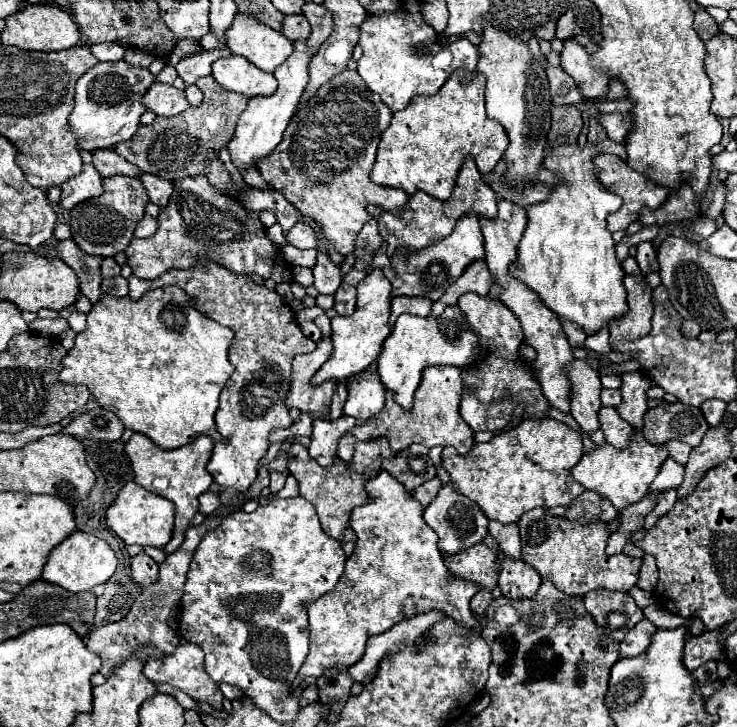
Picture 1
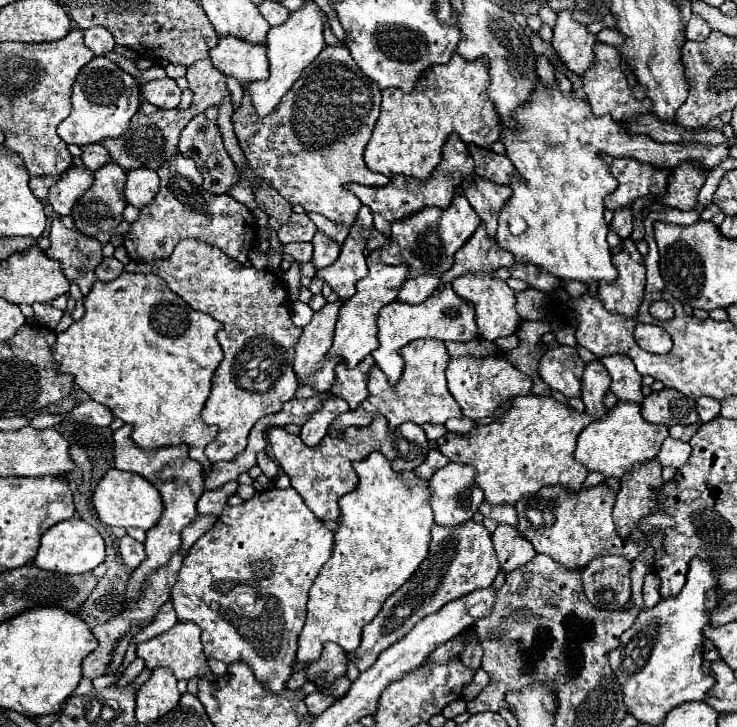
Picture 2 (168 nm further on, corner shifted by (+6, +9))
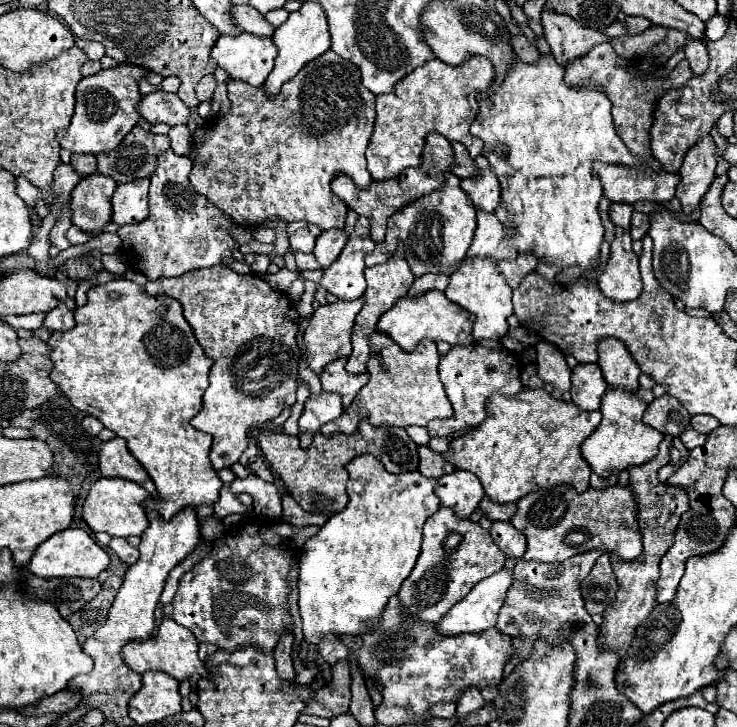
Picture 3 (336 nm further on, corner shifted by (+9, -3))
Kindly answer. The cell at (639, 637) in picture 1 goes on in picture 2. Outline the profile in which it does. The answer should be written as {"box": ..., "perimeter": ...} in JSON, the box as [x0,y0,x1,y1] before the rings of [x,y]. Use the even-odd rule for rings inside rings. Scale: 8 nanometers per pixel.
{"box":[642,572,661,610],"perimeter":[[[648,572],[648,574],[646,574],[646,578],[644,578],[644,585],[642,590],[644,600],[643,610],[655,606],[661,600],[659,588],[660,579],[658,576],[656,576],[654,572]]]}

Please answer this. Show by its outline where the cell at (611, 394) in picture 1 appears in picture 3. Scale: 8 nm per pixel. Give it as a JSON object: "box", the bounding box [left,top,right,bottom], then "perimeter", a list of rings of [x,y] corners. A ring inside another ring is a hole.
{"box":[443,390,601,504],"perimeter":[[[521,390],[517,396],[501,396],[501,394],[493,394],[491,396],[491,400],[489,400],[489,404],[487,404],[487,412],[489,412],[489,416],[483,420],[483,424],[479,424],[475,430],[471,430],[471,432],[467,432],[467,434],[463,434],[463,436],[459,436],[459,438],[455,438],[455,440],[451,440],[451,444],[449,444],[449,450],[447,450],[447,456],[443,456],[443,460],[447,460],[449,464],[453,464],[455,468],[459,468],[459,470],[469,470],[469,472],[473,472],[473,474],[477,474],[477,478],[481,480],[481,484],[483,484],[483,490],[485,490],[485,496],[491,500],[491,502],[497,502],[497,504],[507,504],[507,502],[517,502],[519,498],[523,498],[523,496],[527,496],[527,494],[531,494],[531,492],[537,492],[537,490],[543,490],[543,488],[549,488],[549,486],[555,486],[555,484],[573,484],[575,486],[575,490],[577,492],[585,492],[587,488],[589,488],[589,476],[591,476],[591,468],[587,466],[587,462],[581,458],[581,442],[587,438],[587,436],[591,436],[593,432],[595,432],[595,428],[599,426],[599,422],[601,422],[601,412],[599,410],[595,410],[595,412],[583,412],[583,410],[579,410],[575,404],[567,404],[567,402],[563,402],[563,400],[555,400],[555,398],[551,398],[545,390]]]}

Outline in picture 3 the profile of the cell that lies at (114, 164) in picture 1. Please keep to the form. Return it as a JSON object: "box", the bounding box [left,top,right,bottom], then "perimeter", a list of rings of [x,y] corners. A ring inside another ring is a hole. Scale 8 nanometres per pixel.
{"box":[71,154,97,176],"perimeter":[[[73,154],[71,166],[79,176],[91,176],[97,172],[97,160],[93,154]]]}

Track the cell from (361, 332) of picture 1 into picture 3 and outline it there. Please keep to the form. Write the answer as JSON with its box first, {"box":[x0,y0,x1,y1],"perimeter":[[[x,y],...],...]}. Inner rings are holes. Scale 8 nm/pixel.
{"box":[347,246,413,374],"perimeter":[[[403,246],[385,262],[385,264],[379,264],[379,266],[373,266],[373,268],[365,268],[365,280],[367,280],[367,290],[365,290],[365,304],[361,308],[361,312],[357,314],[357,320],[355,320],[355,328],[353,328],[353,336],[351,336],[351,344],[353,344],[353,352],[347,360],[347,372],[349,374],[361,374],[367,370],[367,360],[371,356],[371,342],[369,342],[369,336],[371,332],[375,332],[375,326],[379,322],[379,318],[391,310],[391,306],[395,306],[395,302],[403,296],[407,296],[411,284],[413,284],[413,274],[405,262],[405,256],[403,256]]]}

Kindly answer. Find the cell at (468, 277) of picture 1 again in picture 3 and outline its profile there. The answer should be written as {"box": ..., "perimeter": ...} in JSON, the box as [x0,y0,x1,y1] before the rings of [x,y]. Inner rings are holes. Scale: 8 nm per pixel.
{"box":[467,210,517,260],"perimeter":[[[477,210],[477,230],[471,248],[467,250],[467,258],[491,258],[499,260],[515,260],[517,250],[509,246],[511,230],[503,228],[495,214]]]}

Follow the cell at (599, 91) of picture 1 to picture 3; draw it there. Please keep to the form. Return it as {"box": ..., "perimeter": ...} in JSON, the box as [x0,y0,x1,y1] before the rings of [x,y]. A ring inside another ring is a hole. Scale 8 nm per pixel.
{"box":[541,10,609,66],"perimeter":[[[543,10],[541,24],[545,30],[545,40],[551,46],[551,54],[561,66],[583,58],[583,54],[587,54],[595,44],[609,42],[605,34],[601,34],[599,30],[583,28],[567,14]]]}

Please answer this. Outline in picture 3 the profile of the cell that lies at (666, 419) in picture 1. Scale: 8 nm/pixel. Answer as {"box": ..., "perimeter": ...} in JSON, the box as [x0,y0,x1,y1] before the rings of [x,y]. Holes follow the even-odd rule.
{"box":[643,394,691,436],"perimeter":[[[663,394],[661,398],[655,398],[645,414],[643,414],[643,422],[651,428],[655,428],[661,434],[669,434],[669,436],[679,436],[681,432],[685,432],[687,428],[691,428],[689,424],[691,416],[689,412],[679,404],[677,398]]]}

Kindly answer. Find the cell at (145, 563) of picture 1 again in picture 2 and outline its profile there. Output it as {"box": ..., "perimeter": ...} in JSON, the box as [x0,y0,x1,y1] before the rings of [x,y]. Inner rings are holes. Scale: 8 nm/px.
{"box":[120,534,146,570],"perimeter":[[[126,534],[124,538],[120,538],[120,556],[122,556],[124,564],[134,570],[134,568],[138,568],[140,562],[146,558],[146,554],[144,554],[144,544],[138,542],[138,540],[134,540],[134,538],[130,538],[130,536]]]}

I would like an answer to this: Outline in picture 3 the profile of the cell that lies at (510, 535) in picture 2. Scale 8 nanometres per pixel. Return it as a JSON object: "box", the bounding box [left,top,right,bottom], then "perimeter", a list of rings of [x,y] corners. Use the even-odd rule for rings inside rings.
{"box":[491,522,525,558],"perimeter":[[[493,522],[491,526],[491,536],[493,536],[493,542],[499,546],[499,550],[507,556],[507,558],[523,558],[525,554],[525,536],[523,532],[515,530],[509,522]]]}

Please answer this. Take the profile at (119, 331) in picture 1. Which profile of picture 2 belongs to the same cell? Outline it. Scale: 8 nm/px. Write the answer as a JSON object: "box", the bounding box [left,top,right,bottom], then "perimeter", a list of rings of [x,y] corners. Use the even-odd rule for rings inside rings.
{"box":[54,272,222,472],"perimeter":[[[122,272],[112,282],[96,280],[84,298],[86,314],[68,330],[58,334],[54,360],[60,372],[72,374],[92,400],[110,408],[110,412],[126,424],[132,424],[132,440],[138,448],[154,452],[158,448],[186,444],[190,456],[202,464],[204,472],[212,470],[212,462],[204,456],[204,448],[214,440],[218,428],[202,422],[200,412],[208,400],[214,370],[222,362],[222,348],[216,340],[220,322],[208,314],[192,310],[178,294],[174,294],[162,278],[154,274]]]}

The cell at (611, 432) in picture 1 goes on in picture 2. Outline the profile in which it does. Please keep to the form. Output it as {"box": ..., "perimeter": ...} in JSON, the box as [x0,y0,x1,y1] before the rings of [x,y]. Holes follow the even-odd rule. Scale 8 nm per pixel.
{"box":[582,360,610,418],"perimeter":[[[598,360],[588,362],[582,376],[582,402],[588,408],[588,414],[596,418],[606,416],[602,398],[608,388],[610,388],[610,374],[606,372],[606,368]]]}

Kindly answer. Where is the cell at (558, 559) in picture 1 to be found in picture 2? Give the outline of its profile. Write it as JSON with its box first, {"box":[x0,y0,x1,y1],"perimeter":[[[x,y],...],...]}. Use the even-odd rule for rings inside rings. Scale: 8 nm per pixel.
{"box":[516,484,646,568],"perimeter":[[[608,484],[592,486],[580,492],[568,490],[566,486],[544,486],[538,492],[522,496],[516,502],[518,530],[522,530],[522,536],[532,542],[536,552],[548,554],[568,568],[584,568],[590,560],[608,554],[618,554],[634,560],[646,548],[646,542],[618,536],[612,518],[614,502],[616,492]]]}

